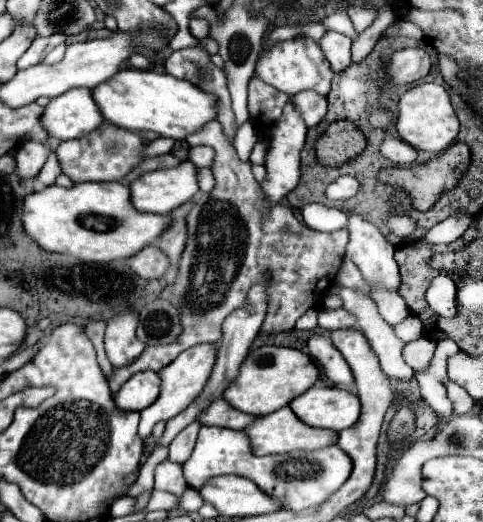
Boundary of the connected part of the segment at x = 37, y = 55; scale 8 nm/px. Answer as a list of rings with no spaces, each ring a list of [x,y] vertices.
[[[52,35],[52,37],[40,37],[34,39],[34,43],[30,45],[30,51],[26,51],[26,55],[22,55],[22,59],[18,61],[18,69],[26,69],[32,67],[36,63],[42,63],[42,59],[60,43],[64,43],[66,37],[64,35]]]

